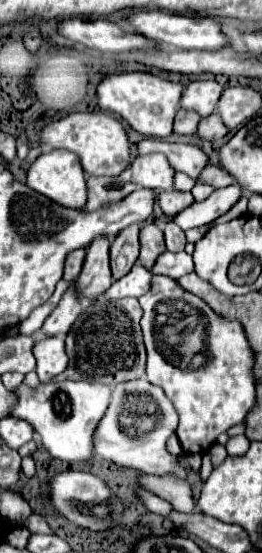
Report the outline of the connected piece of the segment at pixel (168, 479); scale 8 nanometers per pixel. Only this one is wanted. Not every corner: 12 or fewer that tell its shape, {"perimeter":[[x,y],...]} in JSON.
{"perimeter":[[142,475],[144,489],[170,501],[176,511],[198,511],[186,481]]}

